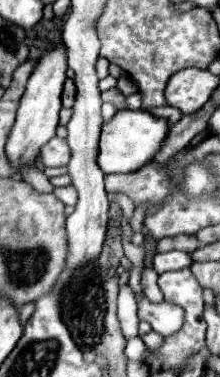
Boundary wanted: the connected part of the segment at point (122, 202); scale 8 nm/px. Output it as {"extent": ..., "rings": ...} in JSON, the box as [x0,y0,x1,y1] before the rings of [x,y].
{"extent":[107,193,136,222],"rings":[[[108,193],[107,198],[110,202],[116,201],[121,206],[121,209],[124,210],[124,215],[129,222],[136,209],[134,202],[122,193]]]}

